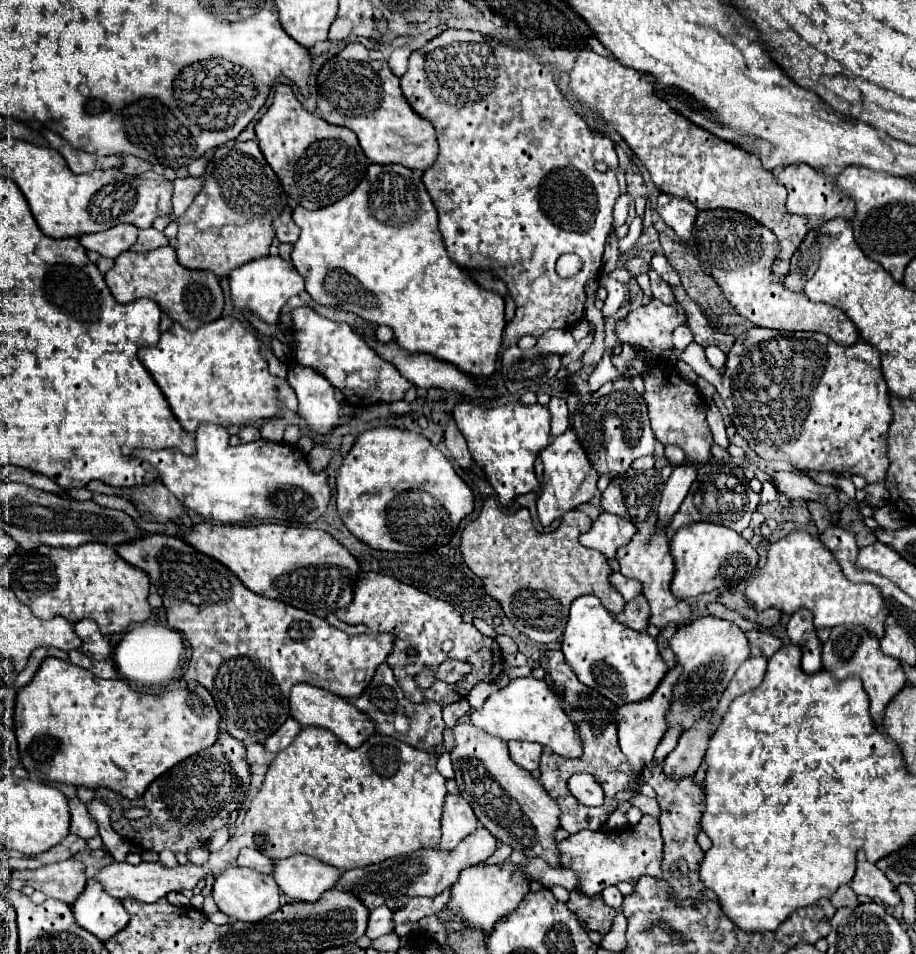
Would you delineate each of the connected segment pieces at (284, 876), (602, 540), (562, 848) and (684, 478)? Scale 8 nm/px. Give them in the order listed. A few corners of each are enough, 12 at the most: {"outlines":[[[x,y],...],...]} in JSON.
{"outlines":[[[305,854],[275,860],[273,878],[297,902],[315,902],[339,870]],[[601,512],[579,536],[587,548],[615,558],[635,534],[633,522]],[[643,816],[619,832],[557,842],[559,864],[593,896],[659,876],[663,838]],[[691,464],[673,468],[657,508],[663,530],[685,500],[697,472]]]}

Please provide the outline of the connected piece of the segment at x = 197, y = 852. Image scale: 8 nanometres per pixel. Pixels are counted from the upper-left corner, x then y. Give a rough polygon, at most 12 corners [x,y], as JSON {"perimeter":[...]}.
{"perimeter":[[206,846],[187,852],[188,860],[198,866],[205,864],[210,851]]}

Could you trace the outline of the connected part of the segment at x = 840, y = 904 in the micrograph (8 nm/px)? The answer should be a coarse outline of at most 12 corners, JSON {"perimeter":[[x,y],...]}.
{"perimeter":[[849,886],[833,894],[831,904],[839,908],[855,908],[861,902]]}

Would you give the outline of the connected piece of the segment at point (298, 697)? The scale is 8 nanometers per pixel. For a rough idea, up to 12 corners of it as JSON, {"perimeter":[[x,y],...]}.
{"perimeter":[[295,684],[289,714],[361,746],[375,730],[345,698]]}

